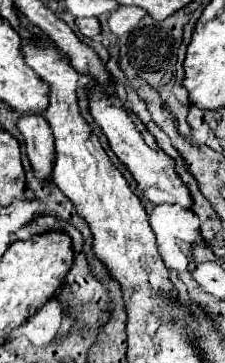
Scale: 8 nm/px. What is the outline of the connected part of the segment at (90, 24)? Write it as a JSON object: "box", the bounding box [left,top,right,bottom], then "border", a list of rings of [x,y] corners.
{"box":[75,17,101,39],"border":[[[81,17],[81,19],[75,19],[75,25],[89,39],[95,39],[101,33],[101,27],[99,27],[97,17]]]}

